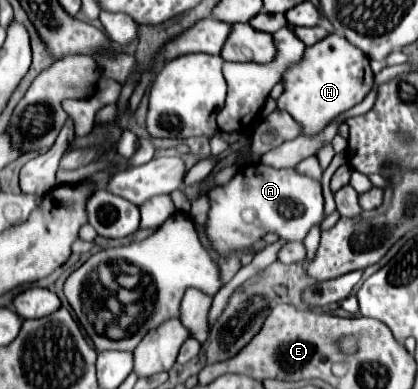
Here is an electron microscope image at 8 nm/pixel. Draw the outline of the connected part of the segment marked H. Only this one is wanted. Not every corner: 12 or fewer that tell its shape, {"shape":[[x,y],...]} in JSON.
{"shape":[[332,33],[282,77],[278,109],[316,137],[372,89],[368,57]]}

